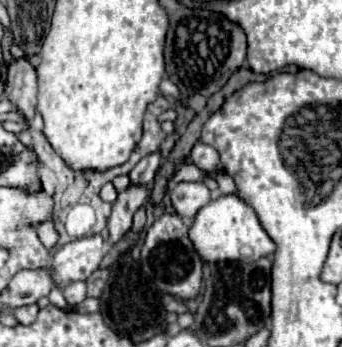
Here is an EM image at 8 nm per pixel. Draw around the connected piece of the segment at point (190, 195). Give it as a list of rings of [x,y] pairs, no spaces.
[[[179,182],[171,190],[171,202],[179,216],[193,218],[199,208],[211,202],[211,194],[203,182]]]

